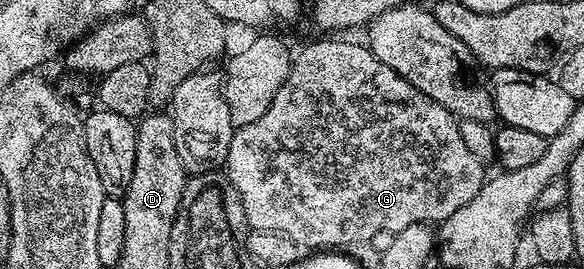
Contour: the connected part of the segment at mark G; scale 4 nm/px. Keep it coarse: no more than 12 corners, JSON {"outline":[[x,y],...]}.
{"outline":[[364,43],[296,53],[223,171],[302,250],[436,225],[487,179]]}

